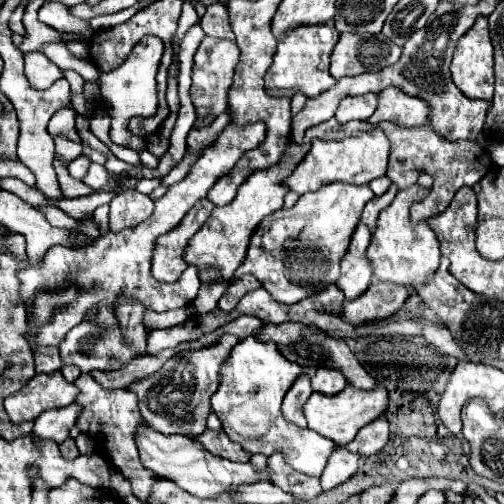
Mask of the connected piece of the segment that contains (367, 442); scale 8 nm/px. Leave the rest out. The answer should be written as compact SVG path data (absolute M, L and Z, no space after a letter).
M379 416L377 420L373 420L371 424L367 424L365 428L361 428L357 432L357 436L347 444L349 452L357 452L361 456L371 456L383 450L383 446L389 440L389 422L387 418Z

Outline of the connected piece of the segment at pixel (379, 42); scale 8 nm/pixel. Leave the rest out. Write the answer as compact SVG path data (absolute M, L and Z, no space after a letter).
M341 34L331 54L331 76L357 76L363 72L377 72L399 60L401 48L383 34Z

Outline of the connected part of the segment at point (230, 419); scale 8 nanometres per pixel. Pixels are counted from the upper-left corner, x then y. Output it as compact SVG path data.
M251 336L239 340L221 366L221 380L211 396L211 410L221 420L225 434L233 442L239 442L249 454L271 456L273 452L281 452L295 470L321 476L333 450L333 440L313 430L301 430L283 416L279 418L281 400L299 374L299 364L285 360L273 342L259 342Z

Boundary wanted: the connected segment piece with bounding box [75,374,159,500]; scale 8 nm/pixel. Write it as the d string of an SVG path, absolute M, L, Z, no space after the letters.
M81 374L75 380L75 386L79 388L79 396L77 396L75 402L83 408L75 426L83 434L87 434L87 436L91 436L91 438L95 438L97 442L103 444L103 450L105 450L109 462L115 464L115 468L131 484L133 496L137 496L139 500L147 500L147 496L151 494L151 486L159 480L159 476L155 472L149 472L141 464L139 452L137 452L137 446L135 446L137 428L141 426L141 412L137 408L137 396L133 396L133 392L129 392L129 390L101 388L101 384L97 384L89 374Z

